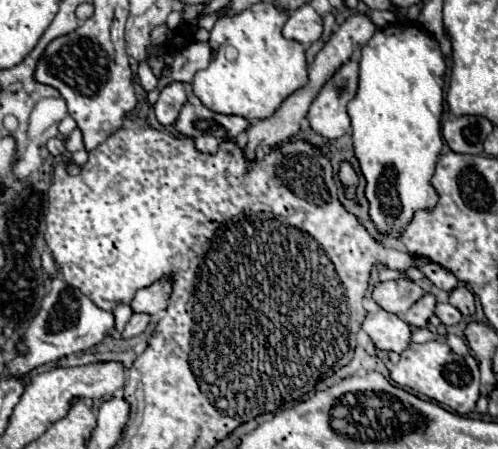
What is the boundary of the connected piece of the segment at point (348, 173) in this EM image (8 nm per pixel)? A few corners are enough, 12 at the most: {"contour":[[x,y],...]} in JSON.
{"contour":[[350,162],[340,164],[344,194],[356,200],[358,176]]}

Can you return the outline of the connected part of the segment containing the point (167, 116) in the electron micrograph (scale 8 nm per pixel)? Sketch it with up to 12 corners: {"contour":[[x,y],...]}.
{"contour":[[180,82],[166,86],[154,106],[158,122],[172,126],[186,102]]}

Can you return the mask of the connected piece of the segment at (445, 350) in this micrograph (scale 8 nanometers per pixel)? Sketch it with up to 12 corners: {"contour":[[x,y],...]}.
{"contour":[[446,342],[412,344],[390,378],[458,414],[474,412],[480,372]]}

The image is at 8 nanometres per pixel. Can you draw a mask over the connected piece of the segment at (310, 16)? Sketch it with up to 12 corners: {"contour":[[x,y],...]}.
{"contour":[[300,6],[284,24],[284,36],[308,46],[322,36],[322,18]]}

